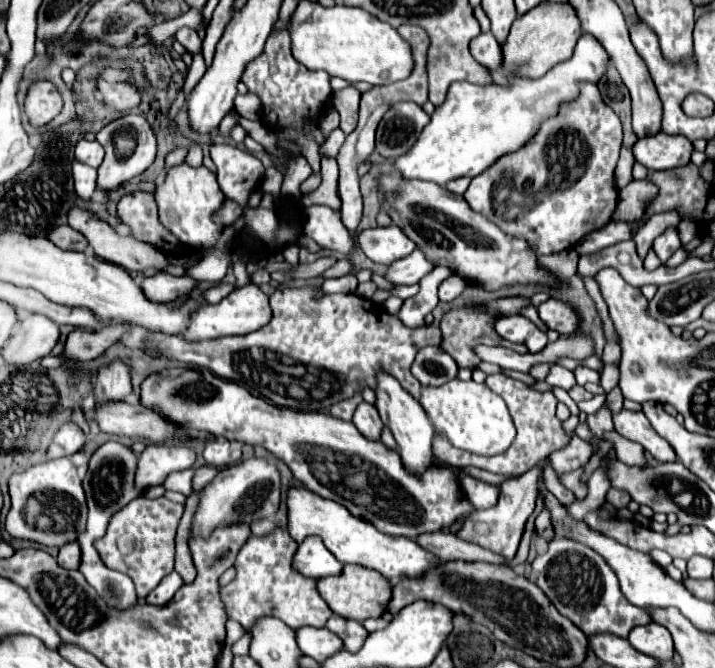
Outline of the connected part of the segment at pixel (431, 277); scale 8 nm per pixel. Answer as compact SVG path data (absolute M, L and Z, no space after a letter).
M434 266L432 272L428 272L420 280L420 292L416 296L406 299L398 312L398 318L402 320L402 324L406 324L408 328L426 326L426 322L424 322L426 314L430 314L438 304L438 284L448 276L452 276L452 272L448 268Z

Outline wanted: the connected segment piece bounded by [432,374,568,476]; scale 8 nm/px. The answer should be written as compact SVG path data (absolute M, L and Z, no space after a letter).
M490 374L486 378L486 384L490 390L494 390L508 406L510 416L514 420L514 426L518 430L512 446L496 456L478 456L478 454L470 454L470 452L462 452L458 448L454 448L446 438L442 436L434 436L432 442L432 452L448 466L454 468L462 468L462 466L476 466L482 470L488 470L492 474L504 474L504 476L520 476L524 472L528 472L530 468L534 468L534 464L538 460L544 460L548 454L552 454L554 450L566 446L568 436L562 430L560 420L554 416L556 412L556 398L552 392L536 392L532 390L528 384L522 384L518 380L512 380L504 374Z

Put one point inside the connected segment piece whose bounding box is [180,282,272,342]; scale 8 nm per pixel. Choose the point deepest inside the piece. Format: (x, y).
(246, 309)

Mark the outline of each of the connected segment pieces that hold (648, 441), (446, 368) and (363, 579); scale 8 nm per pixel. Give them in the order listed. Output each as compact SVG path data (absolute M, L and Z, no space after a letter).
M622 408L620 412L614 414L614 428L616 428L616 432L620 436L624 436L624 438L628 438L632 442L638 442L656 460L660 460L660 462L676 460L674 450L670 448L670 444L664 438L660 438L652 430L652 426L646 420L644 412L632 412L632 410Z
M426 346L418 350L418 356L412 364L412 376L422 386L442 386L454 380L458 374L458 364L440 346Z
M354 564L344 566L342 574L338 574L338 576L326 576L322 580L316 580L316 588L332 612L336 612L342 618L352 618L358 622L364 622L366 618L382 616L382 612L390 600L390 590L392 590L390 582L382 574L378 574L376 570L370 570L370 568L354 566Z

